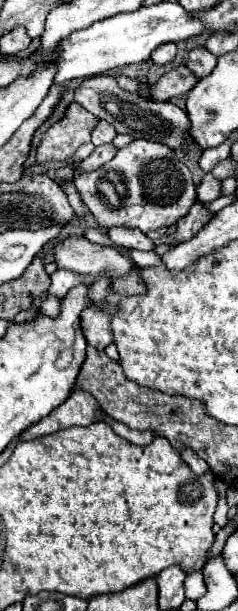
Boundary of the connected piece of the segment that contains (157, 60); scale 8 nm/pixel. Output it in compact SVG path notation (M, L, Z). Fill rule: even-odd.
M168 42L164 46L158 46L154 52L152 52L152 60L154 64L170 64L176 56L176 44L174 42Z

